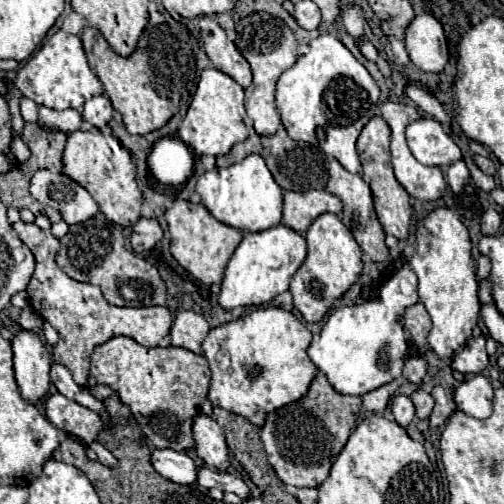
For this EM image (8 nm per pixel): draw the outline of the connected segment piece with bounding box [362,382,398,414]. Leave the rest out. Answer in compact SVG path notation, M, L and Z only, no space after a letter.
M390 382L390 384L384 384L384 386L380 386L380 388L364 394L364 396L362 396L364 408L370 410L370 412L376 412L376 414L384 412L386 406L388 406L388 402L390 402L392 396L396 394L396 390L398 390L398 382Z

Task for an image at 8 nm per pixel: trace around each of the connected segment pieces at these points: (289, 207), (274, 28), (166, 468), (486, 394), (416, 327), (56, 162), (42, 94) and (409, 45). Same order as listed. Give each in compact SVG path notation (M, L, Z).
M326 190L308 192L284 192L284 224L298 234L304 234L316 216L332 212L342 212L342 200Z
M254 12L236 24L236 46L242 52L242 56L248 60L254 80L252 86L246 88L246 112L254 120L254 130L260 136L270 136L280 128L280 114L276 110L274 92L276 82L284 70L288 70L296 62L296 40L292 30L278 18L266 14L266 12Z
M150 448L150 452L152 452L152 466L166 480L172 480L176 484L196 482L196 464L184 452L174 452L168 448L164 450Z
M476 374L476 376L466 378L454 392L454 400L458 404L458 410L462 410L474 418L490 416L492 396L494 396L494 388L484 374Z
M422 302L414 304L414 308L406 310L404 316L404 328L408 330L408 334L412 336L414 344L418 346L420 352L426 352L426 344L428 344L428 332L432 328L432 320L424 308Z
M26 124L22 132L22 140L32 150L32 156L26 164L20 166L24 174L32 174L38 168L48 168L52 172L62 172L62 152L66 144L64 132L50 132L40 128L38 124Z
M58 30L52 38L48 38L42 44L42 48L26 64L20 66L20 70L16 72L14 84L22 90L26 98L34 100L36 104L48 106L52 110L74 108L80 112L88 98L100 96L104 92L102 82L98 80L98 76L90 70L86 62L80 36L68 34L64 30Z
M418 14L406 30L406 50L410 60L424 72L442 72L450 54L442 24L430 14Z

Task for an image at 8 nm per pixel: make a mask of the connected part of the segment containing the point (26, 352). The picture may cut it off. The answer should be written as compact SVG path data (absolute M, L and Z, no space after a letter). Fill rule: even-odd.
M20 330L12 338L12 350L20 394L28 404L38 404L50 386L50 352L30 330Z

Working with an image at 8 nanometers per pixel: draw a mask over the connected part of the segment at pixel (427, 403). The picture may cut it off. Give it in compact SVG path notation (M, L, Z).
M418 388L410 398L412 398L414 406L416 406L416 416L418 418L428 418L430 412L432 412L432 408L434 408L432 394L426 392L426 390L422 390L422 388Z

